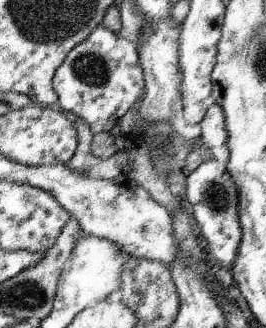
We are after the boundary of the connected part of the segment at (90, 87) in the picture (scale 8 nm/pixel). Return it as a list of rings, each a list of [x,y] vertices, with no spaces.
[[[99,23],[90,33],[89,36],[85,40],[81,41],[81,44],[78,44],[73,48],[69,54],[65,57],[63,64],[57,68],[55,71],[54,77],[52,78],[54,91],[57,93],[57,98],[59,101],[59,106],[61,110],[65,110],[65,112],[71,112],[71,114],[75,114],[77,118],[80,118],[85,123],[91,127],[91,130],[94,133],[109,133],[110,130],[127,114],[127,111],[137,102],[139,97],[144,98],[145,96],[145,81],[144,74],[141,63],[139,62],[139,53],[137,46],[133,44],[128,38],[126,38],[121,33],[114,33],[112,30],[109,30],[107,27],[104,27],[102,23]]]

